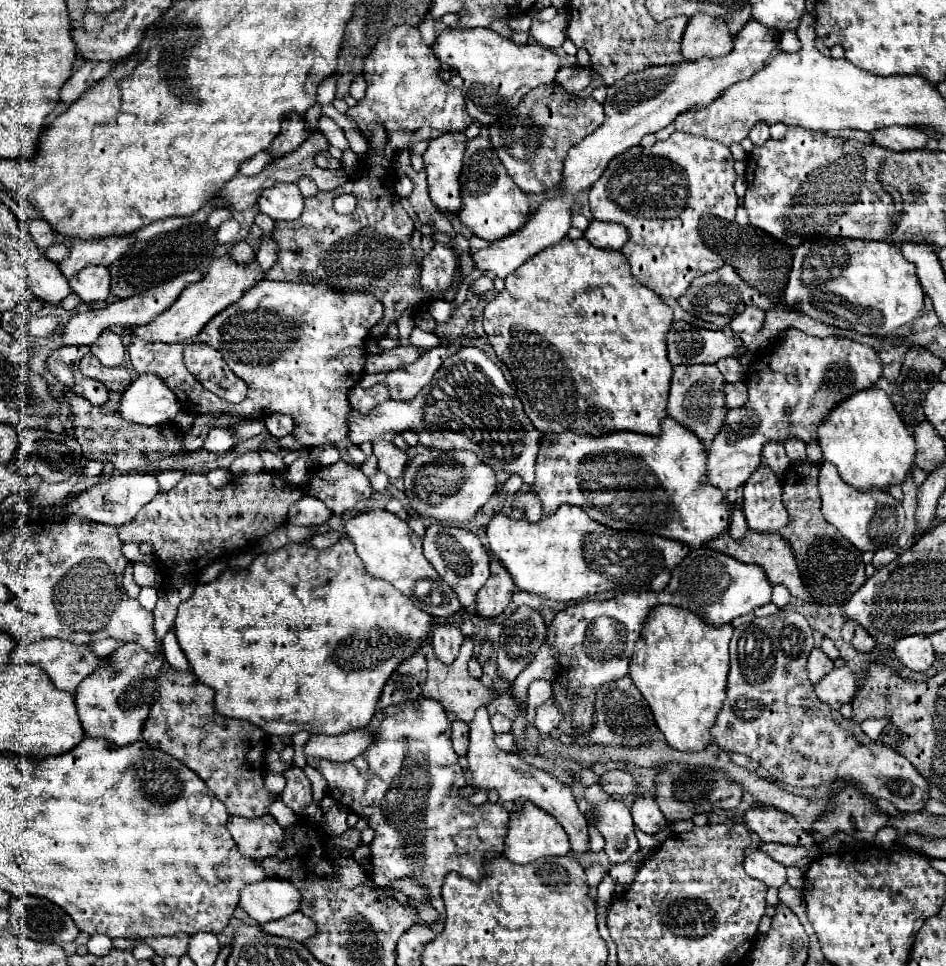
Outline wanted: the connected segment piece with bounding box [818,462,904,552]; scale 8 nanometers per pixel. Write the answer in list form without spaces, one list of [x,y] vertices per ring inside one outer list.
[[[822,462],[818,476],[818,490],[822,498],[824,518],[838,528],[838,532],[848,538],[858,550],[880,550],[896,542],[904,528],[904,508],[900,500],[890,496],[886,490],[854,490],[842,482],[838,470],[830,462]]]

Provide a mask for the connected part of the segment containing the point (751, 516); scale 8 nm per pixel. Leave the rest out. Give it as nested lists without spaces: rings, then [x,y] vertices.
[[[758,466],[744,482],[744,516],[748,528],[756,532],[778,532],[788,522],[788,512],[782,504],[782,480],[770,466]]]

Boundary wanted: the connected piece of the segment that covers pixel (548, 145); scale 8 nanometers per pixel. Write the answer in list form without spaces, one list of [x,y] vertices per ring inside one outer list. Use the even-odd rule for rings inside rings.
[[[556,82],[538,86],[518,102],[514,110],[502,114],[488,126],[488,138],[506,172],[526,194],[540,194],[558,188],[566,152],[604,122],[602,104],[594,98],[578,98],[562,90]]]

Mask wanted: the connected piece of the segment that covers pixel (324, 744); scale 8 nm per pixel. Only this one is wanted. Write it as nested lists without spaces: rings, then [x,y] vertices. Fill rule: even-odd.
[[[350,730],[338,736],[326,736],[326,734],[314,734],[310,740],[304,744],[304,754],[306,756],[316,756],[316,758],[326,758],[334,762],[346,762],[362,752],[366,752],[372,734],[366,730]]]

